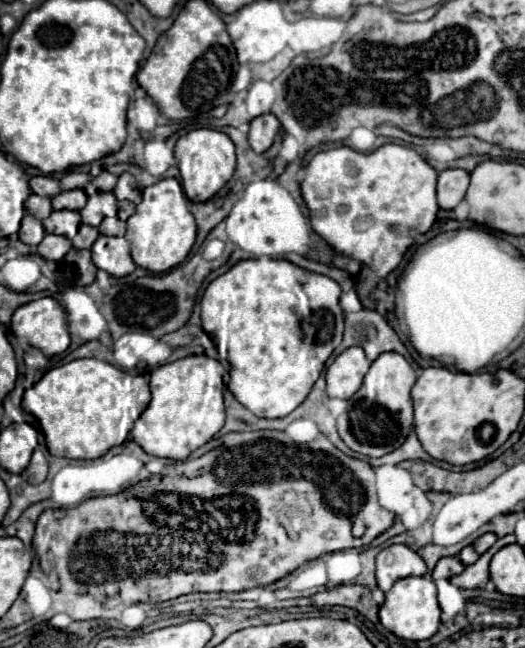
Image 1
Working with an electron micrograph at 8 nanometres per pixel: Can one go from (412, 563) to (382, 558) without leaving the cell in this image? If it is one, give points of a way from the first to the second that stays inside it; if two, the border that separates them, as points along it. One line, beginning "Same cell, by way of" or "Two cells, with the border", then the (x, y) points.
Same cell, by way of (386, 569)

